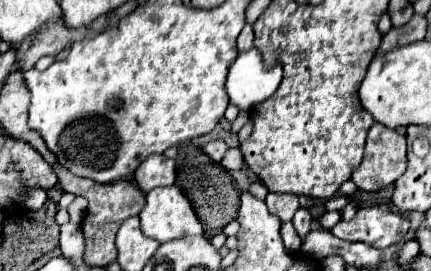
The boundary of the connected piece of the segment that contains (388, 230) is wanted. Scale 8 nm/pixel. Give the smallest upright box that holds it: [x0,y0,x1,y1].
[336,206,410,248]

